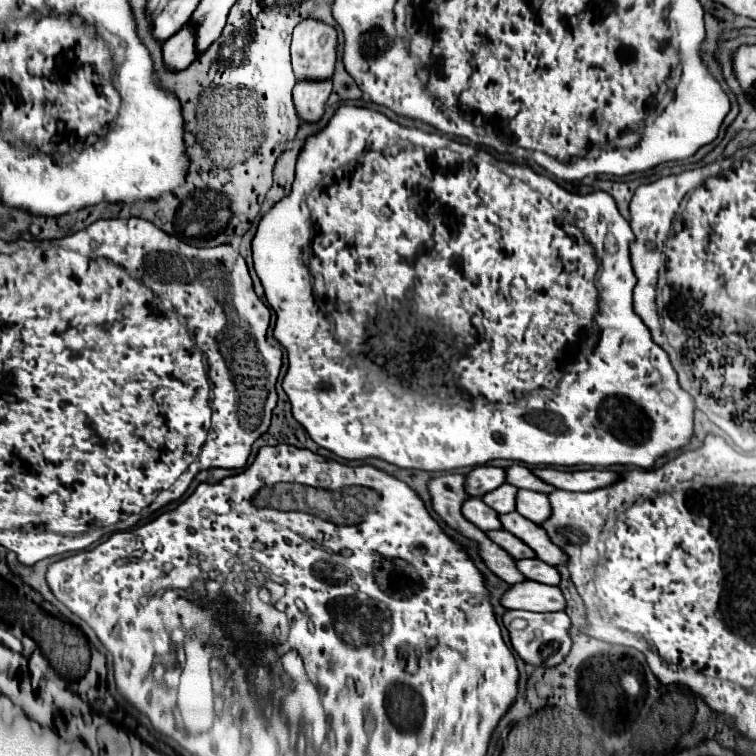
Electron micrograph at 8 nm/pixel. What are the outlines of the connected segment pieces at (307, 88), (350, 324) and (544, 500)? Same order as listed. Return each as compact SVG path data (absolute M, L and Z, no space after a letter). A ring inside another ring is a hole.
M298 82L292 92L300 124L318 122L324 116L324 104L332 92L332 82Z
M350 104L339 107L328 126L320 134L306 140L297 159L290 196L282 198L260 218L252 240L256 274L262 280L268 304L278 316L274 336L288 352L288 372L284 376L282 388L290 398L294 418L306 428L318 446L338 454L344 460L380 458L400 468L428 472L482 466L496 458L516 460L530 466L544 464L606 468L622 464L652 468L656 458L670 450L682 448L690 440L694 428L694 404L690 394L680 388L668 354L654 344L648 326L644 326L644 322L640 322L638 314L634 312L632 290L636 286L636 276L628 252L628 244L632 240L634 234L628 220L624 220L618 212L614 198L602 190L586 196L570 194L550 178L534 174L528 165L498 162L484 150L461 144L436 131L422 132L416 128L403 127L370 108ZM512 170L516 176L508 174ZM606 236L614 236L614 252L608 252ZM330 316L336 316L334 328ZM662 390L670 390L676 396L674 404L664 404L660 396ZM606 398L626 398L634 402L650 418L648 438L628 444L614 436L600 420L600 406Z
M518 490L516 492L516 512L522 514L524 518L542 524L550 516L550 502L548 496L542 492L532 492L532 490Z

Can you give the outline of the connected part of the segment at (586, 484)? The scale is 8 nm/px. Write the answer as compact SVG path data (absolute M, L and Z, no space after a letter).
M532 468L536 478L548 482L558 490L568 492L590 492L604 486L610 486L618 480L618 474L612 470L556 470L556 468Z

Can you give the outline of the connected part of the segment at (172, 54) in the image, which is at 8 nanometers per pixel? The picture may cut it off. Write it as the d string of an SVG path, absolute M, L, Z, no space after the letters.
M186 24L180 32L162 44L162 58L168 70L186 70L196 60L192 24Z

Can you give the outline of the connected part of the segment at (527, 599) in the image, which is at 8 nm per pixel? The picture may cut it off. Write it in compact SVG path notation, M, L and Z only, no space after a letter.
M524 580L508 588L500 604L506 610L528 610L528 612L558 612L564 610L564 596L558 586L544 586L532 580Z

